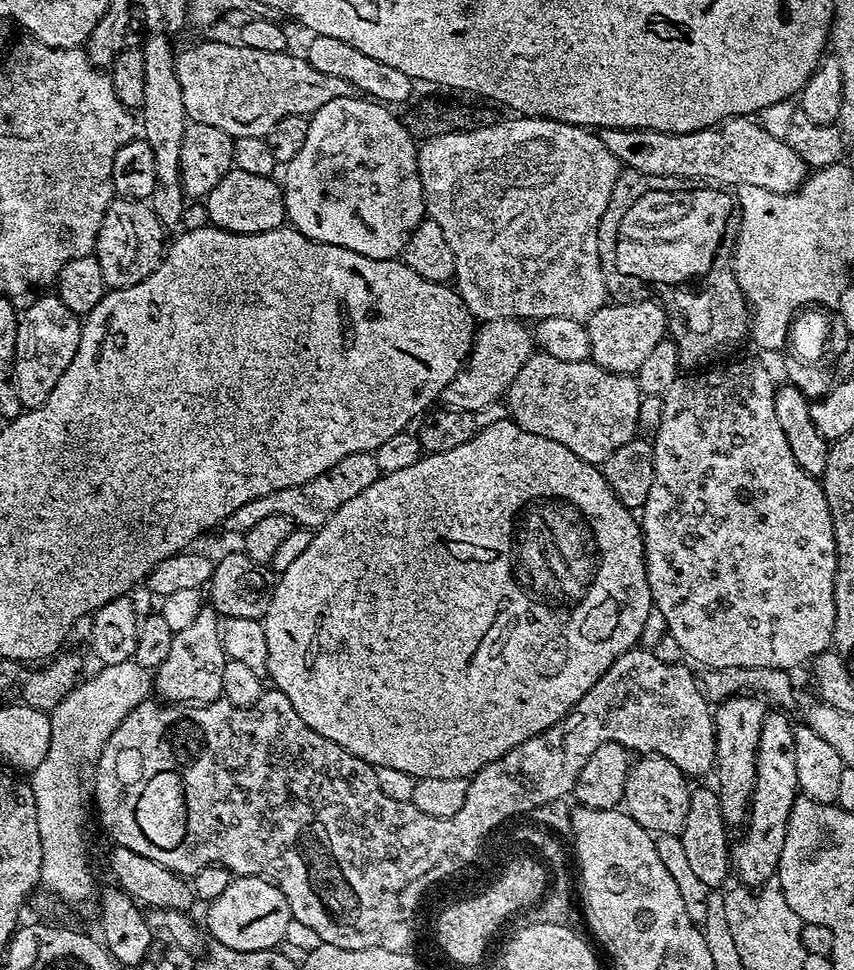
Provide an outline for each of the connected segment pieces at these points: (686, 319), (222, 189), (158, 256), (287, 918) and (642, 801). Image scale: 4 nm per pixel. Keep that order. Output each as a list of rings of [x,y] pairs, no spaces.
[[[730,274],[718,276],[712,286],[701,292],[672,292],[668,296],[666,311],[670,317],[667,335],[676,343],[681,369],[700,370],[715,358],[719,352],[732,348],[740,339],[746,336],[746,301],[736,287],[736,279]]]
[[[237,170],[230,171],[210,190],[210,194],[203,201],[208,211],[207,223],[214,228],[221,228],[227,232],[238,234],[262,234],[285,223],[284,190],[279,183],[275,184],[272,176],[259,176]]]
[[[123,198],[113,199],[112,205],[106,210],[102,218],[102,224],[97,232],[94,255],[98,266],[102,268],[102,278],[105,289],[125,288],[140,284],[142,278],[153,275],[166,251],[166,239],[164,240],[165,225],[154,214],[151,203],[142,200],[126,200]]]
[[[238,876],[230,886],[207,905],[211,939],[234,950],[266,950],[276,948],[286,934],[286,924],[293,920],[292,911],[277,884],[257,876]]]
[[[640,756],[637,761],[628,770],[623,811],[632,816],[634,822],[641,824],[649,834],[679,836],[688,809],[689,777],[664,756]]]

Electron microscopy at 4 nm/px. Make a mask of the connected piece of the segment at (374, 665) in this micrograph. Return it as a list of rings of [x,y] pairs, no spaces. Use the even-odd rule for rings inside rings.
[[[503,418],[503,419],[504,419],[504,420],[496,420],[496,421],[494,421],[494,422],[493,422],[493,424],[488,424],[488,425],[486,425],[486,426],[485,426],[485,428],[484,428],[484,425],[483,425],[483,427],[481,427],[481,428],[480,428],[480,429],[479,429],[479,430],[477,430],[477,432],[475,432],[475,433],[474,433],[474,435],[473,435],[473,436],[472,436],[472,437],[471,437],[471,438],[470,438],[470,440],[469,440],[469,441],[468,441],[468,442],[462,442],[462,446],[454,446],[454,450],[446,450],[446,451],[445,451],[445,452],[443,452],[443,453],[442,453],[442,454],[424,454],[424,455],[421,455],[421,458],[420,458],[420,460],[419,460],[419,461],[418,461],[418,462],[414,462],[414,466],[406,466],[406,470],[394,470],[394,471],[393,471],[393,472],[390,472],[390,473],[387,473],[387,474],[381,474],[381,475],[380,475],[380,476],[379,476],[379,477],[378,477],[378,478],[377,478],[377,480],[376,480],[376,481],[375,481],[375,482],[373,482],[373,484],[371,484],[371,485],[370,485],[370,486],[366,486],[366,490],[362,490],[362,494],[358,494],[358,498],[350,498],[350,502],[346,502],[346,503],[345,503],[345,504],[343,504],[343,505],[342,505],[342,506],[341,506],[341,508],[339,508],[339,509],[338,509],[338,510],[334,510],[334,514],[333,514],[333,515],[332,515],[332,517],[330,517],[330,519],[329,519],[329,520],[327,520],[327,522],[326,522],[326,523],[324,523],[324,525],[322,525],[322,526],[321,526],[321,527],[320,527],[320,528],[317,528],[317,529],[315,529],[315,531],[313,531],[313,534],[312,534],[312,541],[311,541],[311,542],[310,542],[310,546],[306,546],[306,550],[305,550],[305,552],[304,552],[304,553],[302,553],[302,554],[301,554],[301,555],[300,555],[300,557],[299,557],[299,558],[297,558],[297,559],[296,559],[296,561],[294,561],[294,562],[293,562],[293,563],[292,563],[292,565],[291,565],[291,566],[286,566],[286,570],[285,570],[285,571],[284,571],[284,572],[281,572],[281,573],[279,573],[279,576],[278,576],[278,579],[277,579],[277,580],[276,580],[276,581],[275,581],[275,583],[273,583],[273,586],[272,586],[272,597],[271,597],[271,598],[270,598],[270,606],[269,606],[269,607],[268,607],[268,609],[267,609],[267,610],[266,610],[266,614],[265,614],[265,615],[264,615],[264,618],[263,618],[263,621],[262,621],[262,623],[263,623],[263,625],[264,625],[264,629],[265,629],[265,630],[266,630],[266,650],[267,650],[267,651],[268,651],[268,674],[267,674],[267,679],[268,679],[268,680],[269,680],[269,681],[271,681],[271,680],[272,680],[272,681],[271,681],[271,683],[272,683],[272,684],[273,684],[273,685],[274,685],[274,686],[275,686],[275,687],[276,687],[276,689],[277,689],[277,690],[279,690],[279,692],[281,692],[281,693],[282,693],[282,694],[286,694],[286,698],[290,698],[290,706],[294,706],[294,710],[298,710],[298,718],[302,718],[302,722],[306,722],[306,726],[310,726],[310,730],[314,730],[314,731],[315,731],[315,732],[317,732],[317,733],[318,733],[318,734],[322,734],[322,738],[330,738],[330,742],[338,742],[338,746],[342,746],[342,750],[350,750],[350,754],[354,754],[354,755],[355,755],[355,756],[357,756],[357,757],[358,757],[358,758],[362,758],[362,759],[363,759],[363,760],[365,760],[365,762],[367,762],[367,764],[370,764],[370,765],[372,765],[372,767],[373,767],[373,768],[375,768],[375,769],[377,769],[377,768],[385,768],[385,767],[386,767],[386,766],[390,766],[390,767],[391,767],[391,768],[393,768],[393,769],[394,769],[394,770],[403,770],[403,771],[404,771],[404,772],[405,772],[405,774],[410,774],[410,775],[411,775],[411,776],[415,776],[415,777],[416,777],[416,779],[417,779],[417,780],[421,780],[421,779],[422,779],[422,778],[462,778],[462,779],[463,779],[463,780],[468,780],[468,779],[469,779],[469,778],[471,778],[471,777],[472,777],[472,776],[473,776],[473,775],[475,775],[475,773],[476,773],[476,772],[478,772],[478,771],[480,771],[480,770],[482,770],[482,768],[483,768],[483,767],[484,767],[484,766],[486,766],[486,764],[487,764],[487,763],[490,763],[490,762],[494,762],[494,760],[495,760],[495,759],[498,759],[498,758],[502,758],[502,757],[503,757],[503,756],[505,756],[505,755],[506,755],[506,753],[508,753],[508,752],[509,752],[509,751],[510,751],[510,750],[514,750],[514,746],[518,746],[518,745],[519,745],[519,744],[521,744],[521,743],[522,743],[522,742],[526,742],[526,738],[534,738],[534,734],[538,734],[538,733],[539,733],[539,732],[541,732],[541,731],[542,731],[542,730],[546,730],[546,729],[547,729],[547,728],[549,728],[549,727],[550,727],[550,726],[554,726],[554,725],[555,725],[555,724],[556,724],[556,723],[558,723],[558,722],[559,722],[559,721],[560,721],[560,720],[562,720],[562,719],[563,719],[563,718],[564,718],[564,716],[565,716],[565,715],[566,715],[566,713],[567,713],[567,712],[568,712],[568,711],[570,711],[570,710],[571,710],[571,709],[572,709],[572,707],[574,707],[574,705],[575,705],[575,704],[577,704],[577,702],[579,702],[579,700],[580,700],[580,699],[581,699],[581,698],[582,698],[582,694],[586,694],[586,690],[590,690],[590,686],[594,686],[594,682],[598,682],[598,678],[602,678],[602,674],[603,674],[603,673],[604,673],[604,672],[605,672],[605,670],[606,670],[606,669],[608,669],[608,668],[609,668],[609,666],[610,666],[610,665],[611,665],[611,664],[613,664],[613,662],[614,662],[614,661],[616,661],[616,660],[617,660],[617,659],[618,659],[618,657],[619,657],[619,656],[621,656],[621,655],[622,655],[622,654],[626,654],[626,653],[627,653],[627,652],[629,652],[629,651],[630,651],[630,650],[631,650],[631,648],[635,648],[635,647],[637,647],[637,645],[639,645],[639,644],[640,644],[640,643],[641,643],[641,636],[642,636],[642,634],[643,634],[643,626],[645,626],[645,624],[646,624],[646,622],[647,622],[647,618],[648,618],[648,616],[649,616],[649,615],[651,615],[651,613],[652,613],[652,612],[653,612],[653,611],[654,611],[654,605],[653,605],[653,603],[652,603],[652,595],[651,595],[651,594],[650,594],[650,586],[649,586],[649,585],[648,585],[648,575],[647,575],[647,574],[646,574],[646,566],[645,566],[645,565],[644,565],[644,533],[643,533],[643,532],[641,532],[641,531],[640,531],[640,522],[639,522],[639,519],[637,519],[637,517],[636,517],[636,516],[635,516],[635,515],[634,515],[634,512],[633,512],[633,509],[631,509],[631,508],[627,508],[627,507],[626,507],[626,505],[625,505],[625,504],[623,504],[623,503],[622,503],[622,502],[618,502],[618,498],[617,498],[617,497],[616,497],[616,495],[615,495],[615,494],[614,494],[614,492],[613,492],[613,491],[612,491],[612,490],[610,490],[610,486],[609,486],[609,485],[608,485],[608,483],[607,483],[607,482],[606,482],[606,478],[605,478],[605,477],[604,477],[604,473],[603,473],[603,471],[601,471],[601,469],[600,469],[600,468],[599,468],[599,467],[597,467],[597,465],[594,465],[594,464],[591,464],[591,463],[590,463],[590,462],[586,462],[586,461],[585,461],[585,460],[583,460],[583,459],[582,459],[582,458],[578,458],[578,454],[574,454],[574,453],[573,453],[573,452],[572,452],[572,451],[570,451],[570,450],[566,450],[566,446],[562,446],[562,442],[550,442],[550,438],[542,438],[542,437],[541,437],[541,436],[539,436],[539,435],[538,435],[538,434],[530,434],[530,433],[529,433],[529,432],[527,432],[527,431],[526,431],[526,430],[522,430],[522,429],[521,429],[521,428],[519,428],[519,426],[518,426],[518,425],[516,425],[516,424],[513,424],[513,423],[512,423],[512,421],[511,421],[511,419],[508,419],[508,418]],[[531,500],[544,500],[544,501],[542,501],[542,502],[541,502],[541,504],[532,504],[532,505],[530,505],[530,506],[529,506],[529,508],[528,508],[528,509],[526,509],[526,510],[525,510],[525,512],[524,512],[524,513],[522,513],[522,514],[521,514],[521,516],[520,516],[520,525],[518,525],[518,526],[517,526],[517,528],[516,528],[516,568],[517,568],[517,570],[518,570],[518,571],[520,571],[520,584],[521,584],[521,586],[522,586],[522,587],[524,587],[524,588],[533,588],[533,590],[534,590],[534,591],[536,591],[536,592],[537,592],[537,594],[538,594],[538,595],[540,595],[540,596],[545,596],[545,598],[546,598],[546,599],[548,599],[548,600],[576,600],[576,599],[578,599],[578,598],[579,598],[579,596],[580,596],[580,595],[582,595],[582,594],[583,594],[583,592],[584,592],[584,587],[586,587],[586,586],[587,586],[587,584],[588,584],[588,575],[590,575],[590,574],[591,574],[591,572],[592,572],[592,560],[591,560],[591,558],[590,558],[590,557],[588,557],[588,536],[587,536],[587,534],[586,534],[586,533],[584,533],[584,524],[583,524],[583,522],[582,522],[582,521],[580,521],[580,516],[579,516],[579,514],[578,514],[578,513],[576,513],[576,512],[575,512],[575,510],[574,510],[574,509],[572,509],[572,508],[571,508],[571,506],[570,506],[570,505],[568,505],[568,504],[573,504],[573,506],[574,506],[574,507],[576,507],[576,508],[577,508],[577,510],[578,510],[578,511],[580,511],[580,512],[581,512],[581,514],[582,514],[582,515],[584,515],[584,516],[585,516],[585,518],[586,518],[586,519],[588,519],[588,528],[589,528],[589,530],[590,530],[590,531],[592,531],[592,540],[593,540],[593,542],[594,542],[594,543],[596,543],[596,552],[597,552],[597,554],[598,554],[598,555],[600,555],[600,561],[598,561],[598,562],[597,562],[597,564],[596,564],[596,573],[594,573],[594,574],[593,574],[593,576],[592,576],[592,585],[590,585],[590,586],[589,586],[589,588],[588,588],[588,593],[586,593],[586,594],[585,594],[585,596],[584,596],[584,597],[582,597],[582,598],[581,598],[581,600],[580,600],[580,601],[578,601],[578,602],[577,602],[577,604],[576,604],[576,605],[574,605],[574,606],[573,606],[573,608],[564,608],[564,609],[560,609],[560,608],[551,608],[551,606],[550,606],[550,605],[548,605],[548,604],[539,604],[539,602],[538,602],[538,601],[536,601],[536,600],[531,600],[531,598],[530,598],[530,597],[528,597],[528,596],[527,596],[527,594],[526,594],[526,593],[524,593],[524,592],[523,592],[523,590],[522,590],[522,589],[520,589],[520,584],[519,584],[519,582],[518,582],[518,581],[516,581],[516,580],[515,580],[515,578],[514,578],[514,577],[512,577],[512,523],[514,523],[514,522],[515,522],[515,520],[516,520],[516,515],[518,515],[518,514],[519,514],[519,512],[520,512],[520,507],[522,507],[522,506],[523,506],[523,504],[528,504],[528,503],[530,503],[530,502],[531,502]]]

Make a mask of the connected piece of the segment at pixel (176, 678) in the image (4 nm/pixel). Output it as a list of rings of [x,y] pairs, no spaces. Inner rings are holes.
[[[210,606],[201,608],[190,626],[174,633],[166,662],[154,672],[154,692],[170,704],[209,704],[222,696],[222,666],[225,662],[220,641],[221,617]]]

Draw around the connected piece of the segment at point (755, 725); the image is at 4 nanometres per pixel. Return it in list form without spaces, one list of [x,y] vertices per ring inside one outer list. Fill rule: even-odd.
[[[755,694],[729,696],[728,699],[719,701],[714,708],[716,726],[714,784],[716,797],[720,799],[722,818],[729,826],[743,825],[748,819],[748,806],[752,802],[752,786],[756,780],[756,750],[765,715],[765,701]]]

